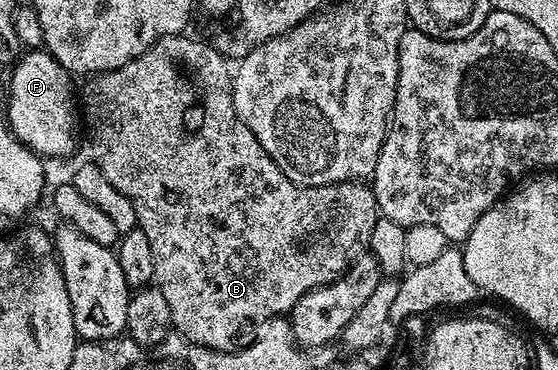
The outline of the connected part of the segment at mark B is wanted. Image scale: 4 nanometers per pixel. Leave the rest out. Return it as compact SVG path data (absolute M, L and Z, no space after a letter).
M178 35L164 37L156 41L143 55L131 59L131 63L123 63L123 67L115 67L106 73L95 73L88 78L85 86L80 86L79 113L83 118L83 129L89 132L89 149L93 152L92 164L103 171L103 176L115 186L122 195L131 199L131 207L135 207L137 228L147 235L151 242L151 255L155 259L153 281L155 288L167 299L170 308L172 328L187 338L191 343L202 345L215 351L234 353L249 344L258 323L270 321L273 317L292 314L295 303L307 295L307 291L329 285L338 281L341 274L349 268L354 256L353 248L357 240L368 238L375 227L379 216L377 200L372 188L361 181L340 181L330 185L297 185L263 151L259 139L239 119L233 102L233 78L231 65L219 50L205 41L196 41L193 37Z

